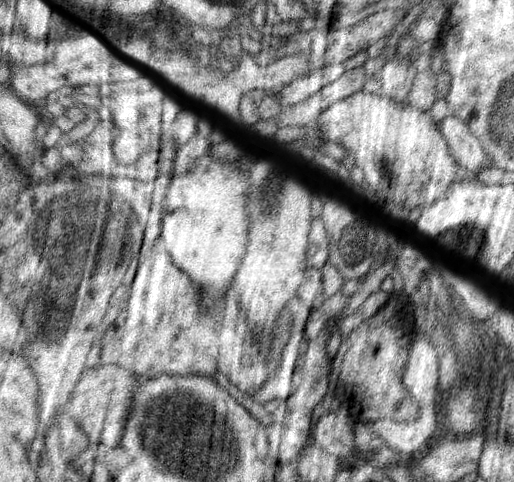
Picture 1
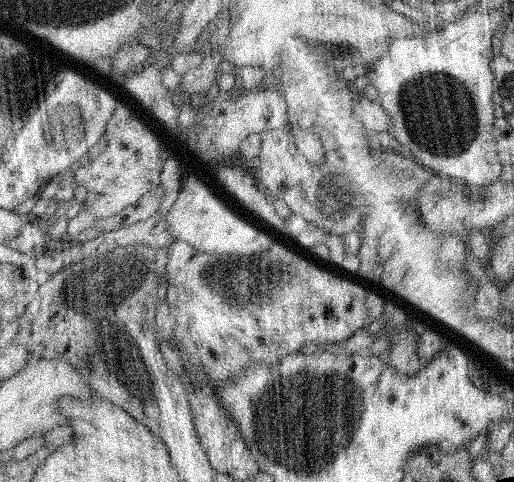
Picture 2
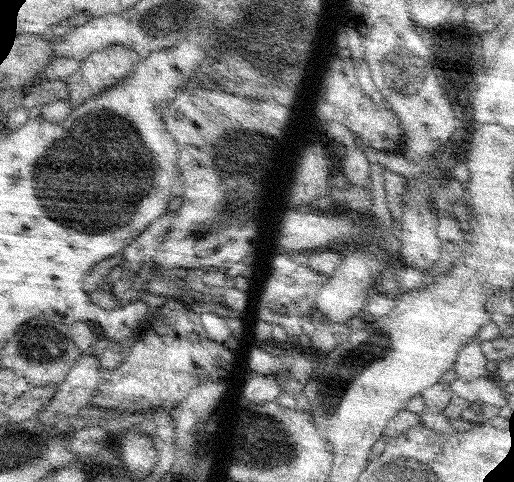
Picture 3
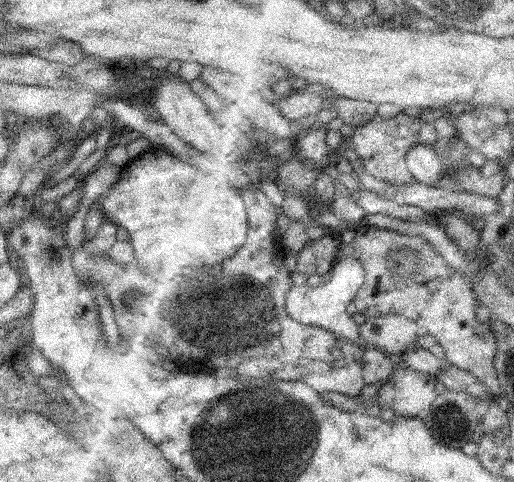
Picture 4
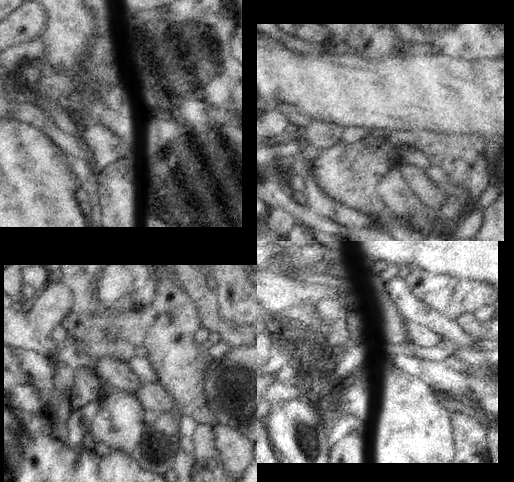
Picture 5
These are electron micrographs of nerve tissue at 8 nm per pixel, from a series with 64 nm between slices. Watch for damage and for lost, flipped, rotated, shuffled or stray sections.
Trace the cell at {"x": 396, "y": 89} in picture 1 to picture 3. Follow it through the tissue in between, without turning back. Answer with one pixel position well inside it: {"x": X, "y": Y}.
{"x": 479, "y": 391}

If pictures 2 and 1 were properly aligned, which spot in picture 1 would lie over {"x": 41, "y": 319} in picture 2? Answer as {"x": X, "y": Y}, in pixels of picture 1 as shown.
{"x": 6, "y": 243}

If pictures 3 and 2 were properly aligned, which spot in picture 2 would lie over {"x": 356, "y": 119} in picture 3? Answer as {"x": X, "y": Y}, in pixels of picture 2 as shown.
{"x": 143, "y": 143}

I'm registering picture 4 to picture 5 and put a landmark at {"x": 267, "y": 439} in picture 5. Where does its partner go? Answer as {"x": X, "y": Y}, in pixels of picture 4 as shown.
{"x": 5, "y": 248}

